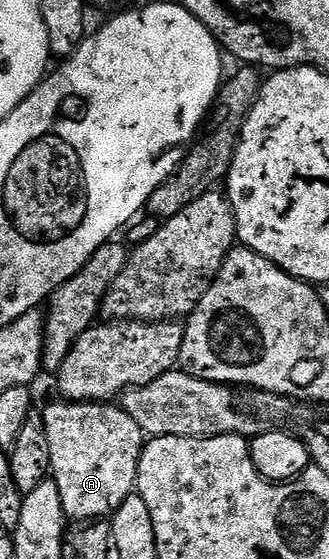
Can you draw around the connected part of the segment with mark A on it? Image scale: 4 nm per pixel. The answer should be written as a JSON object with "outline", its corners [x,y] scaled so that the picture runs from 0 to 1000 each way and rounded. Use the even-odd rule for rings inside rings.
{"outline":[[[170,714],[161,725],[131,726],[140,787],[152,792],[152,859],[188,886],[188,914],[219,936],[277,936],[337,927],[386,889],[413,882],[419,828],[444,794],[444,776],[374,728],[353,721],[286,717],[201,717]]]}

